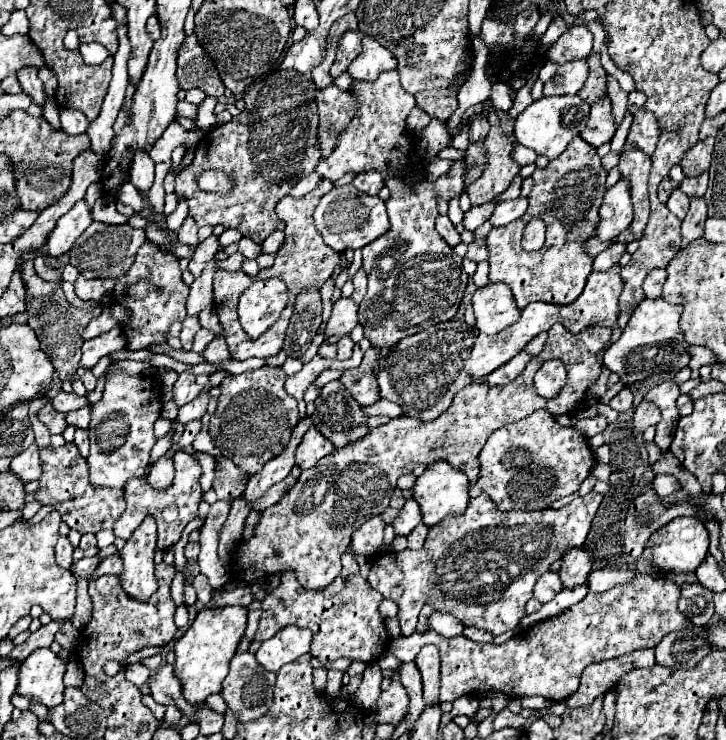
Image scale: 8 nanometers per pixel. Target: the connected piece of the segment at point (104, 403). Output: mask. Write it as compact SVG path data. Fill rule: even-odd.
M106 370L104 396L90 406L90 482L94 486L124 488L132 476L144 476L150 464L150 450L156 444L154 422L160 418L162 404L160 388L156 380L144 380L144 376L130 376L124 370Z

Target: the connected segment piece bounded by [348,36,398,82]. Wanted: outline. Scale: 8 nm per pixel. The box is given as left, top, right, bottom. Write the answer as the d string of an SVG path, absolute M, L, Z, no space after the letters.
M366 36L362 42L362 54L350 64L348 72L358 82L374 82L380 76L380 72L396 70L396 66L398 62L392 56L392 52L388 52L374 38Z

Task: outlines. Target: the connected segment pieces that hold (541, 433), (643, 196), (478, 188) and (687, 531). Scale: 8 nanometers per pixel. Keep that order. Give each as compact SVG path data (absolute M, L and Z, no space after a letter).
M538 410L520 422L506 424L496 434L492 432L480 452L480 464L480 478L469 491L471 499L486 492L502 512L540 510L558 498L578 492L580 484L596 466L596 456L586 436L576 428L564 428L552 414Z
M626 144L620 154L618 168L620 168L622 178L630 180L630 192L632 192L632 202L634 202L634 220L630 228L638 240L650 216L650 202L648 202L650 156L646 156L640 148Z
M495 111L488 115L490 132L484 140L486 148L486 170L484 176L480 176L466 194L472 200L472 206L486 204L500 196L512 182L512 178L520 172L520 166L512 160L514 144L502 134L499 117Z
M682 516L682 518L674 518L670 524L662 526L652 534L652 538L646 544L644 558L652 566L664 572L694 572L696 566L700 566L700 562L706 558L708 544L710 544L710 538L708 538L706 526L698 518Z

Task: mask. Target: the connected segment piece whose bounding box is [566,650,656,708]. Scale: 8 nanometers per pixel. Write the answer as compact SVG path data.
M636 650L632 654L620 656L610 662L598 662L584 670L580 688L566 700L566 706L588 706L596 696L604 694L610 686L614 686L624 674L634 668L652 668L656 662L652 658L652 650Z

